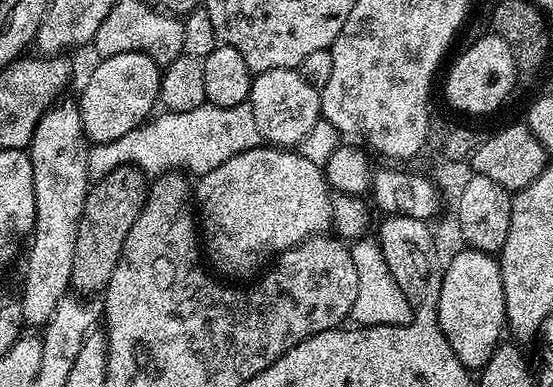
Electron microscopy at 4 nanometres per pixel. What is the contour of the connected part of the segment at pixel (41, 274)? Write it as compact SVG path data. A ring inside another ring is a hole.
M60 99L46 110L34 127L34 135L26 150L34 167L34 203L36 204L36 225L32 228L26 245L28 258L24 261L24 297L19 298L22 315L29 326L47 325L50 315L54 315L56 304L66 295L72 283L74 267L74 243L78 235L78 223L82 219L82 207L90 188L88 176L88 151L90 142L84 136L80 107L75 100Z

